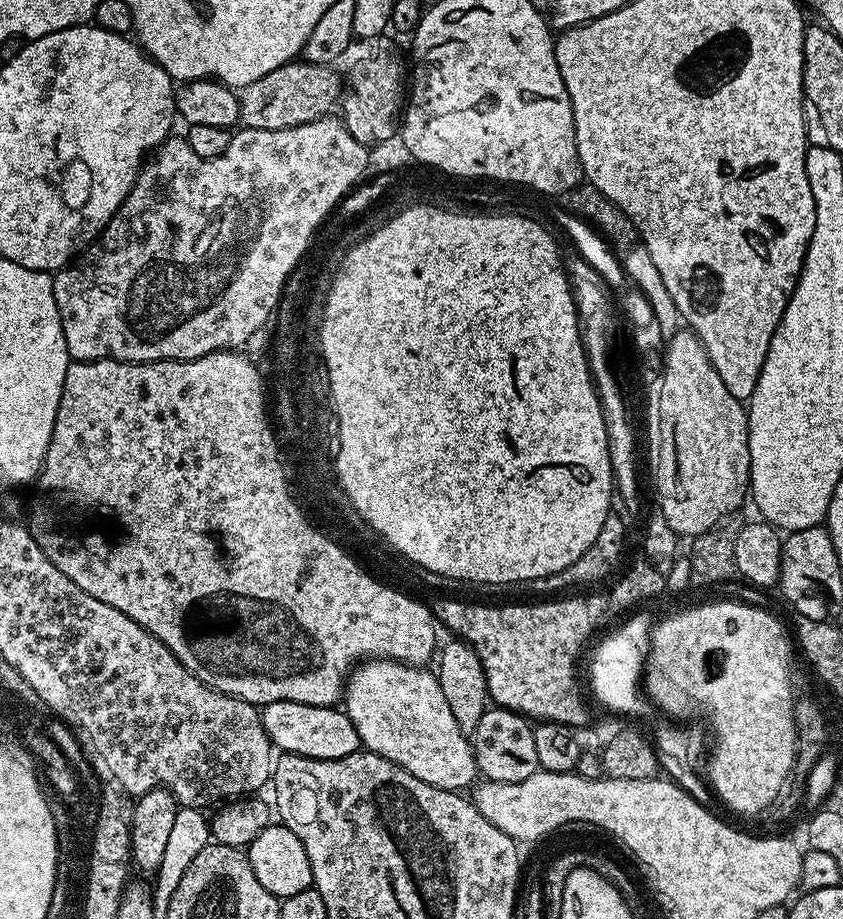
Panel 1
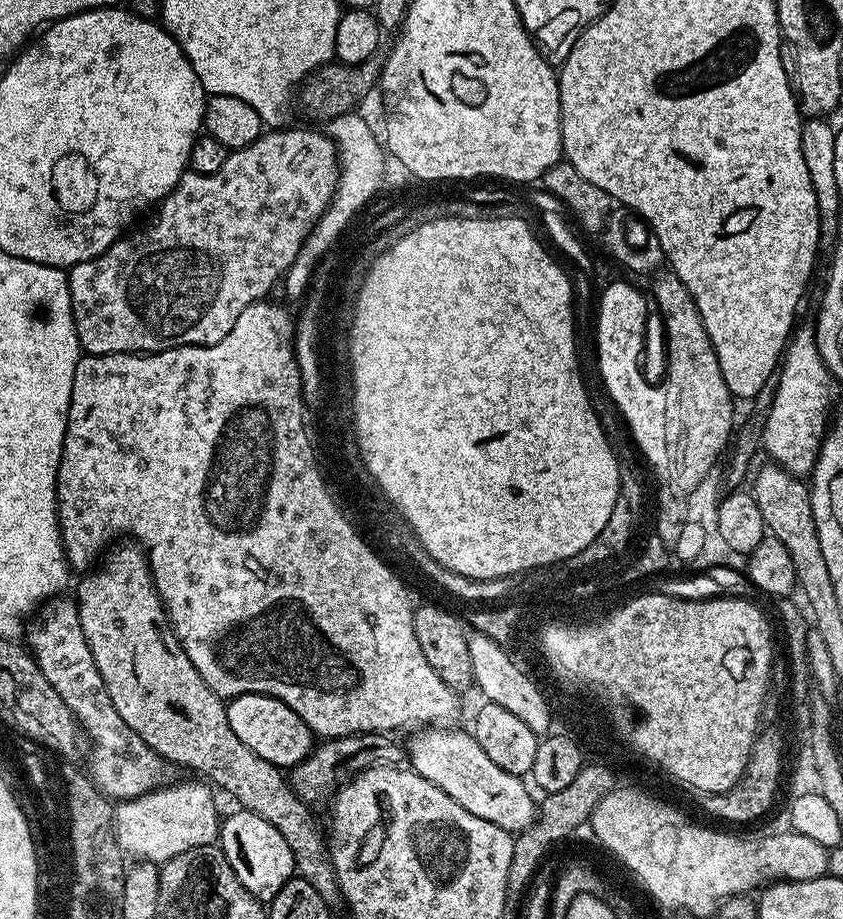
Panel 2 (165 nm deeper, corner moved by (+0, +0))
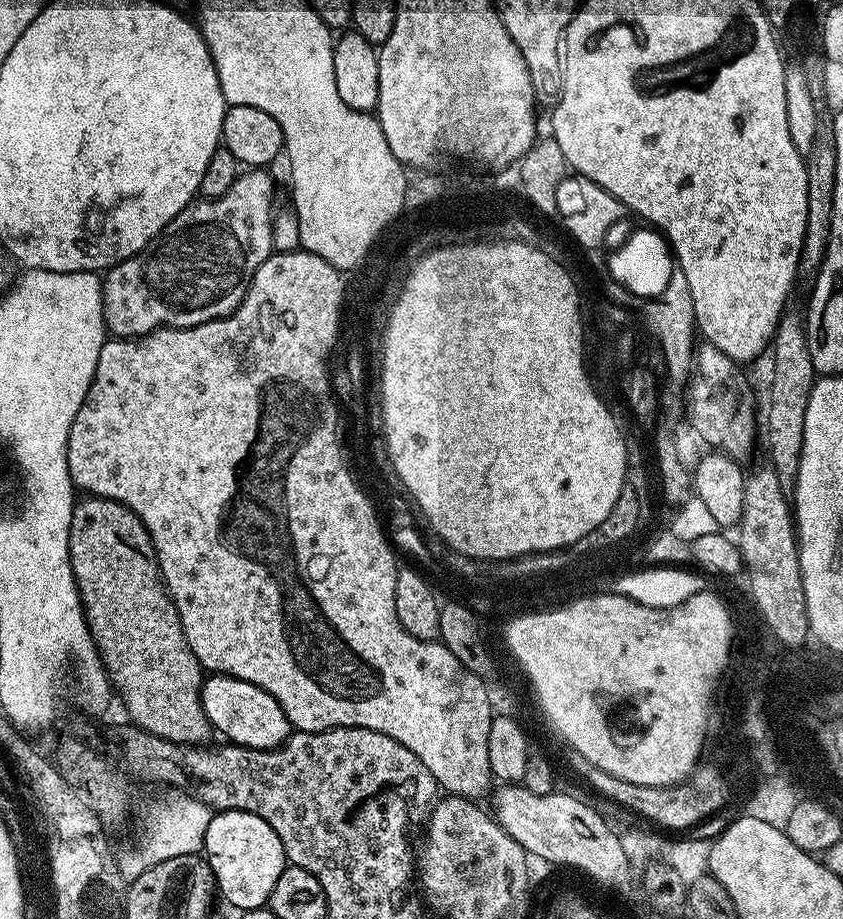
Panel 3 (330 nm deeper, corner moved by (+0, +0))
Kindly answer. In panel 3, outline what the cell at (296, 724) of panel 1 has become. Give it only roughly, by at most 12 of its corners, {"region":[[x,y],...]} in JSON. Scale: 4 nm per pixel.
{"region":[[212,674],[206,718],[225,741],[276,748],[290,735],[266,690]]}

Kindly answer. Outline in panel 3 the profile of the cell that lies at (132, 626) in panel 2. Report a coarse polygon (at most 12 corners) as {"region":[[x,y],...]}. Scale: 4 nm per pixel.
{"region":[[77,499],[68,561],[129,721],[207,745],[206,676],[125,504]]}

